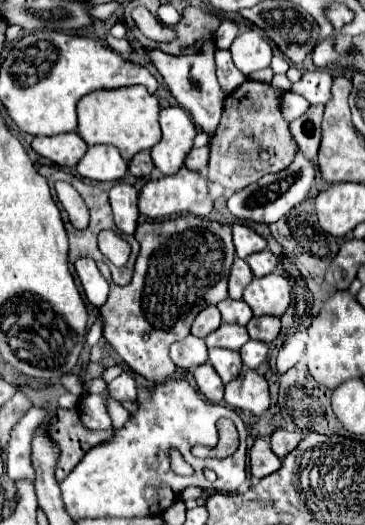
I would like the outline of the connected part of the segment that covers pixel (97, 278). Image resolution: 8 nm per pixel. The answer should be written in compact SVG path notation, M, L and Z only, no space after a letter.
M79 258L75 262L75 270L77 270L77 276L83 284L83 290L85 290L85 296L87 300L95 306L95 308L101 308L105 302L107 302L107 296L109 296L109 284L107 280L103 278L103 274L99 272L97 264L93 258Z

